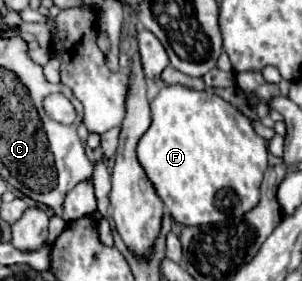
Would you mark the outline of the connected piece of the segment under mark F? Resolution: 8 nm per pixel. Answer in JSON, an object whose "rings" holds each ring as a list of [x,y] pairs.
{"rings":[[[166,85],[150,103],[152,125],[138,141],[138,161],[154,185],[158,197],[180,225],[220,223],[228,217],[242,217],[260,201],[260,183],[268,167],[266,141],[258,137],[248,121],[234,105],[208,91],[194,91],[182,85]]]}

